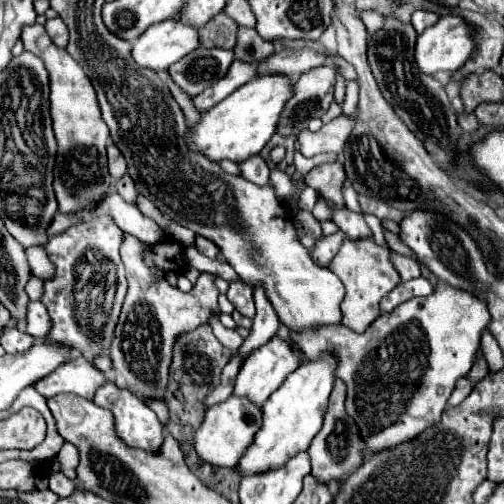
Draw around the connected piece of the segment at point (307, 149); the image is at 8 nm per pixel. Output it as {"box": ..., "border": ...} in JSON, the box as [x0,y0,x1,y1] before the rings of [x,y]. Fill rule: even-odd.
{"box":[299,116,353,158],"border":[[[339,116],[331,120],[329,124],[321,126],[319,132],[303,130],[299,134],[299,152],[307,158],[321,154],[321,152],[343,152],[343,144],[347,142],[347,136],[351,134],[353,120],[347,116]]]}

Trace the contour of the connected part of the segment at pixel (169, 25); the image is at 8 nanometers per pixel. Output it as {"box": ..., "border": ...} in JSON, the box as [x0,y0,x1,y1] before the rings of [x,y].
{"box":[133,20,199,72],"border":[[[165,20],[143,32],[133,44],[133,58],[155,72],[167,70],[171,64],[187,56],[199,46],[199,30],[181,20]]]}

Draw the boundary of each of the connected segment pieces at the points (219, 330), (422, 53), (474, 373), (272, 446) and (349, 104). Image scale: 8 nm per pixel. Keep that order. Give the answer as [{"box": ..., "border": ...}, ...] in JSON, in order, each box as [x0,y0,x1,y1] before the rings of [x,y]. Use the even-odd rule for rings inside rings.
[{"box":[211,320,243,352],"border":[[[211,320],[211,328],[213,328],[213,334],[217,336],[217,340],[219,340],[225,348],[229,348],[229,350],[235,352],[235,350],[243,344],[243,338],[241,338],[235,330],[227,330],[225,326],[221,326],[219,320]]]},{"box":[415,16,471,76],"border":[[[441,16],[435,26],[427,28],[417,38],[415,62],[417,62],[419,72],[423,72],[427,76],[433,76],[437,72],[455,72],[455,68],[463,66],[463,60],[467,60],[467,52],[471,52],[469,24],[459,16]]]},{"box":[469,356,489,382],"border":[[[479,356],[477,364],[473,364],[473,368],[471,368],[469,376],[471,376],[471,380],[479,382],[479,380],[483,380],[483,376],[487,376],[487,372],[489,372],[489,368],[487,368],[487,362],[485,362],[485,358],[483,358],[483,356]]]},{"box":[237,352,335,476],"border":[[[323,352],[317,360],[307,360],[295,372],[291,372],[283,386],[269,396],[269,400],[263,404],[263,428],[257,432],[251,448],[237,464],[241,476],[265,472],[267,468],[279,468],[279,464],[285,464],[291,456],[309,448],[311,440],[321,430],[327,400],[335,384],[335,370],[335,356],[331,352]]]},{"box":[342,81,359,116],"border":[[[348,81],[345,87],[345,98],[342,103],[342,113],[347,116],[355,114],[358,106],[359,87],[356,81]]]}]

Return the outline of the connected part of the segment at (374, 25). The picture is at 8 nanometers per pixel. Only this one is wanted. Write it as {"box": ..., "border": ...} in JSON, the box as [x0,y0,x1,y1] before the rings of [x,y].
{"box":[361,10,383,32],"border":[[[365,10],[361,14],[361,20],[363,20],[363,24],[367,26],[369,32],[377,32],[379,28],[383,28],[383,16],[375,10]]]}

